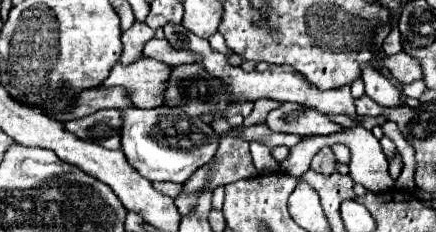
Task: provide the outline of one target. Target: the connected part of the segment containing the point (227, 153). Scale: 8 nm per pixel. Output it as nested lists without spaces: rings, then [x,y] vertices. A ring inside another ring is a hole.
[[[236,135],[220,137],[220,147],[212,163],[200,167],[186,183],[182,193],[176,199],[176,207],[180,215],[190,213],[194,209],[194,197],[202,189],[214,191],[220,185],[228,185],[240,179],[250,179],[256,175],[248,143]]]

